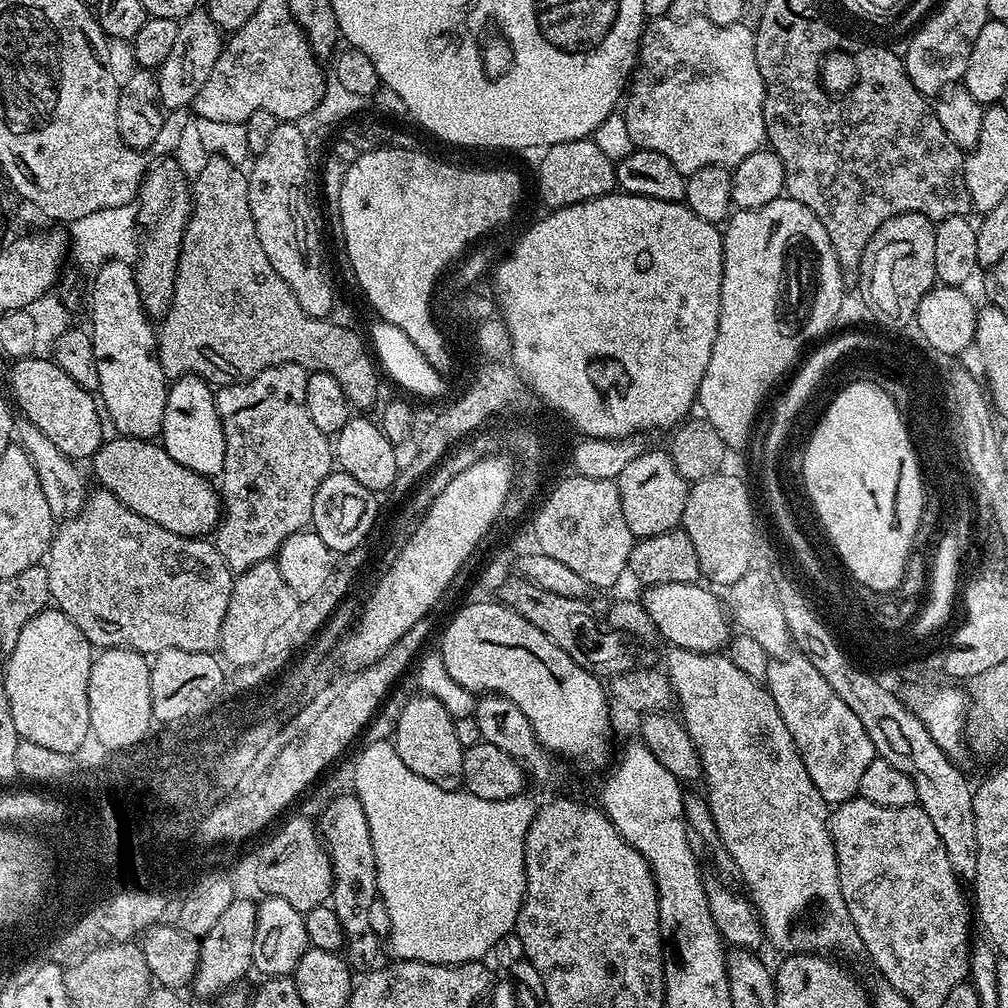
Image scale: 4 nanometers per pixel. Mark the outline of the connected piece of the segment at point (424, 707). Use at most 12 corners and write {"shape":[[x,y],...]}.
{"shape":[[438,698],[396,720],[398,758],[434,786],[461,787],[464,749]]}

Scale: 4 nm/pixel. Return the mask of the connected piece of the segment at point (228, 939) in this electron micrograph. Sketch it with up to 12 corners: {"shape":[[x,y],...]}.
{"shape":[[237,898],[200,940],[194,989],[219,997],[252,968],[257,905]]}

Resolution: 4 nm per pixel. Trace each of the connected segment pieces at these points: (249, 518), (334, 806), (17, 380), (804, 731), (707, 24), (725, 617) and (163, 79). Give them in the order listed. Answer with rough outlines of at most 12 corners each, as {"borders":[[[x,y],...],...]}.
{"borders":[[[307,368],[216,392],[233,573],[311,525],[333,445]],[[355,794],[318,819],[332,860],[331,907],[349,965],[377,963],[382,940],[370,826]],[[51,358],[15,361],[20,416],[71,461],[106,439],[102,408]],[[803,654],[766,687],[825,804],[877,759],[858,714]],[[645,23],[622,104],[685,174],[766,140],[753,29]],[[654,584],[644,613],[672,646],[720,652],[725,605],[696,584]],[[207,11],[179,21],[156,77],[159,101],[184,110],[222,47]]]}

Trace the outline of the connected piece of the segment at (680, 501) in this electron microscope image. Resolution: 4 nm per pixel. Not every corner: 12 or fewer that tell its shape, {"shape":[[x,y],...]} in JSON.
{"shape":[[644,450],[618,477],[633,537],[683,521],[689,481],[667,451]]}

